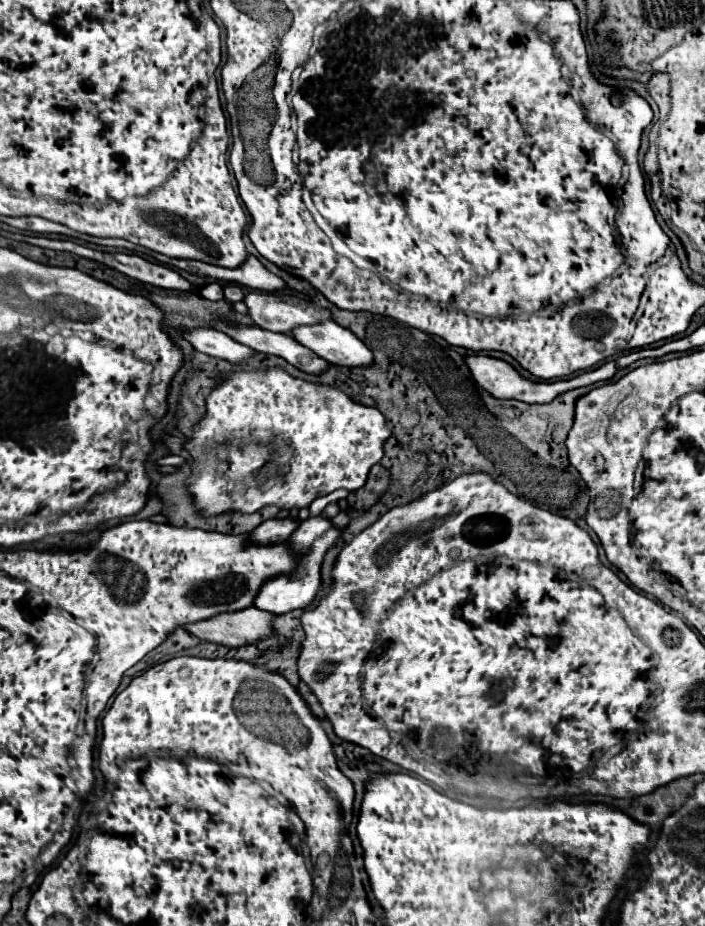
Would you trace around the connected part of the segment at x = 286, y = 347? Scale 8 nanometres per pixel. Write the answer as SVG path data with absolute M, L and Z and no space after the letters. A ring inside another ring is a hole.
M219 321L215 327L223 333L227 333L227 335L233 335L233 339L237 339L239 343L251 347L257 353L283 357L287 363L301 369L303 373L321 375L331 367L331 363L327 363L325 359L321 359L319 355L315 355L307 347L299 345L289 335L263 331L259 327L233 327L229 321Z

